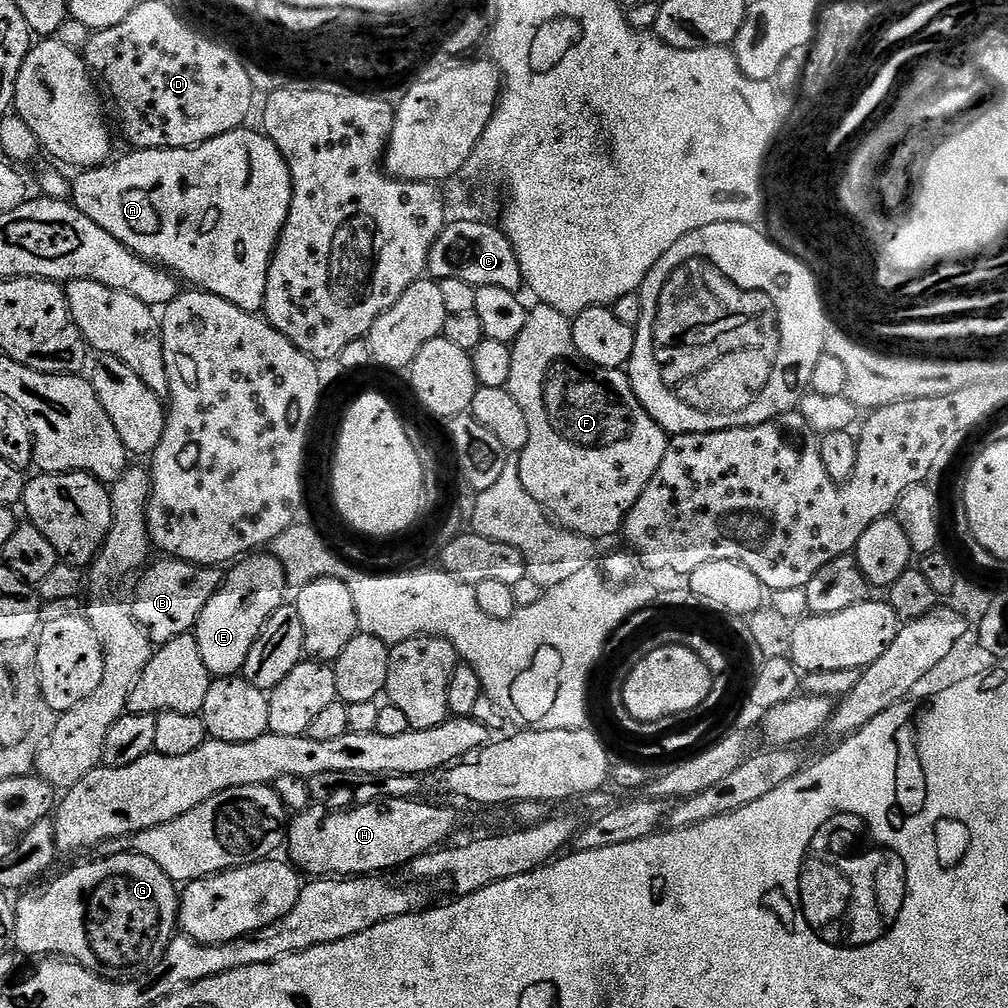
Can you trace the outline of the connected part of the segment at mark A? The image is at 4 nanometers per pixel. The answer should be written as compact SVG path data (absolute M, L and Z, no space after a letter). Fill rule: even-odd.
M247 127L235 128L233 132L222 134L218 138L206 141L197 148L183 148L182 150L139 150L129 151L129 156L124 156L121 160L113 159L107 165L108 176L103 176L100 170L84 170L79 173L77 180L73 179L70 184L70 200L75 204L90 222L98 222L106 234L114 234L118 242L122 242L134 254L138 254L144 260L148 260L162 268L167 268L169 272L175 274L181 281L195 286L197 289L214 294L234 306L238 310L246 310L253 314L259 313L264 306L264 295L266 294L266 278L268 277L268 267L272 264L272 253L275 252L277 244L280 243L280 235L284 229L286 218L290 214L290 202L292 201L292 179L287 162L282 158L278 146L263 131L248 132Z

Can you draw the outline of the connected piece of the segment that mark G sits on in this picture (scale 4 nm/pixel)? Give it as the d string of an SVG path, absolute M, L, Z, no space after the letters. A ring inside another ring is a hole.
M137 852L95 859L62 873L45 892L37 896L24 894L15 901L14 948L35 958L55 954L102 976L147 970L162 958L166 946L177 935L177 881Z

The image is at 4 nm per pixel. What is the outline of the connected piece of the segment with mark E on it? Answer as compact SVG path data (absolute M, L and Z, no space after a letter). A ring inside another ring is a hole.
M249 554L239 562L231 565L230 571L225 575L223 584L206 602L206 610L198 618L194 635L198 642L198 650L202 650L202 662L206 662L206 670L212 673L213 677L234 676L244 671L244 663L254 646L256 639L260 637L260 631L266 626L269 618L276 613L279 608L285 607L284 595L290 592L288 586L288 575L284 573L284 568L271 554Z

